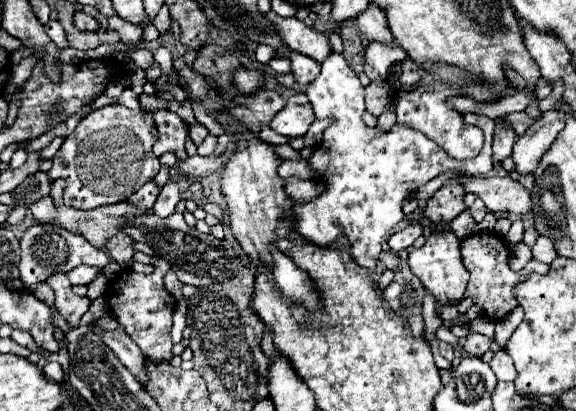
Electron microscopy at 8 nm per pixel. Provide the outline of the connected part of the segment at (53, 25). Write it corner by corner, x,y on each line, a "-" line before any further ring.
49,20
49,24
45,26
45,30
47,30
47,34
49,34
49,38
61,48
61,50
65,50
65,48
69,48
69,42
67,42
67,34
65,34
65,30
63,30
63,26
59,24
59,22
55,22
55,20

